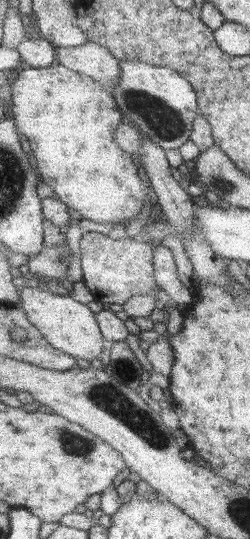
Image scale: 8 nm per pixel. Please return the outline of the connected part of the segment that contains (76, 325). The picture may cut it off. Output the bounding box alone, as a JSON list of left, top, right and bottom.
[19,286,108,361]

